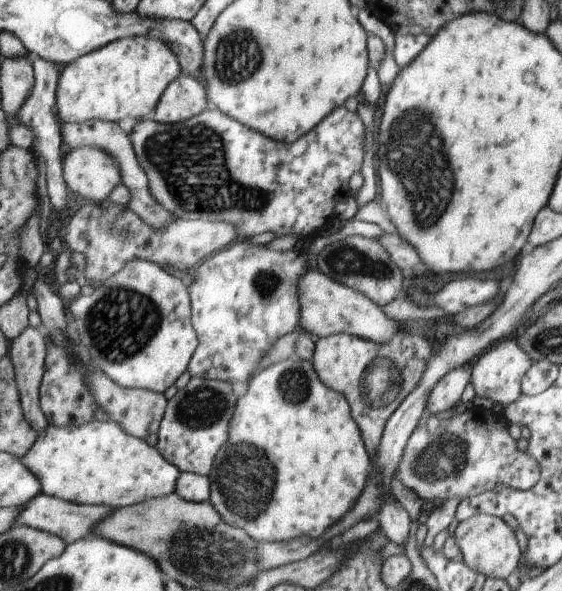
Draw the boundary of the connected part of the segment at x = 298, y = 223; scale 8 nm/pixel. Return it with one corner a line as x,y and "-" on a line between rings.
210,106
201,114
175,124
161,124
149,119
137,119
128,124
128,135
137,162
147,175
151,196
175,219
205,218
229,222
235,226
240,240
263,232
271,232
277,237
291,234
296,240
316,237
318,231
336,218
337,202
343,202
351,195
349,180
360,172
363,164
364,130
359,115
344,106
333,110
313,130
292,143
273,140
231,118
217,106

